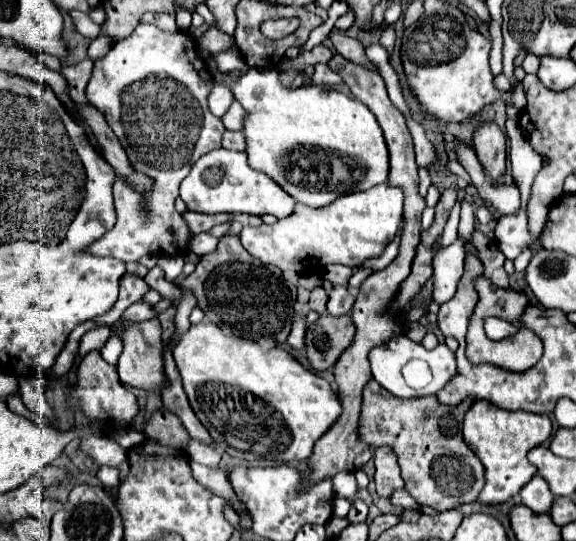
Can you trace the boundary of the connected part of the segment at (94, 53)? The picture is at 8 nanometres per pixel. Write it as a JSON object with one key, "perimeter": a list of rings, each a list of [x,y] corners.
{"perimeter":[[[99,35],[99,37],[95,37],[95,39],[91,41],[89,49],[87,49],[89,59],[91,59],[91,61],[101,59],[103,55],[107,55],[107,51],[111,49],[111,45],[113,45],[113,39],[111,39],[111,37],[107,37],[107,35]]]}

